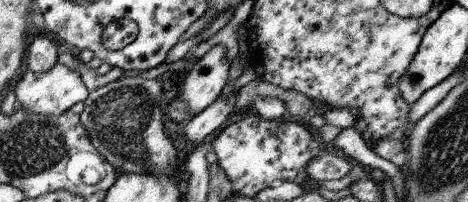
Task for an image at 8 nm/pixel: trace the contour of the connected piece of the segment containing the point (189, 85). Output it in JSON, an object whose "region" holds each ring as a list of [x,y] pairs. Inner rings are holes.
{"region":[[[215,45],[196,60],[183,81],[182,98],[189,105],[189,114],[198,115],[221,95],[228,81],[228,70],[226,48],[222,45]]]}

